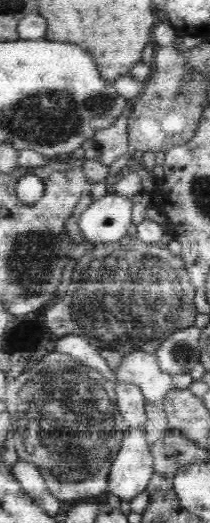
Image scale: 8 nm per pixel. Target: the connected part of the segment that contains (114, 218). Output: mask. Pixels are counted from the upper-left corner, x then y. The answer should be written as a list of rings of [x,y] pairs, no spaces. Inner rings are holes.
[[[107,192],[80,216],[79,228],[92,243],[115,242],[127,234],[133,212],[131,197]]]

